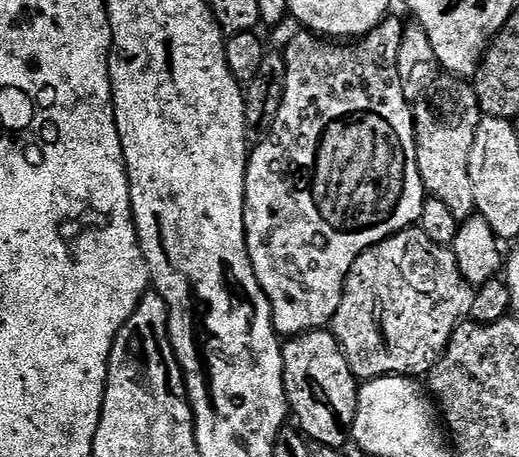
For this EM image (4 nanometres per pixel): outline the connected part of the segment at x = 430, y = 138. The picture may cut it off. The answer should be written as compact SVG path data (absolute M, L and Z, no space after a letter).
M437 76L414 105L418 175L429 198L438 200L457 221L463 223L476 213L474 187L470 183L470 151L482 120L476 90L463 77Z

